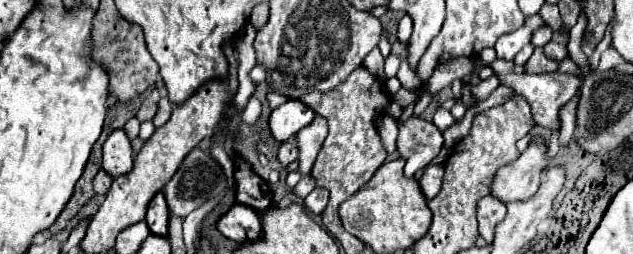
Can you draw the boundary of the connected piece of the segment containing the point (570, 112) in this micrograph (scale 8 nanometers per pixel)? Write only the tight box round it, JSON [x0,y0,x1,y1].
[559,89,580,146]

